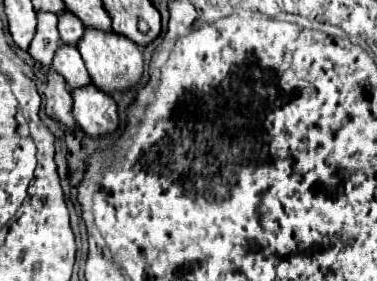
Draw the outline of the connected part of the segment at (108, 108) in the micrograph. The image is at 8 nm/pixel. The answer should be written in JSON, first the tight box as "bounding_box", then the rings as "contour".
{"bounding_box":[72,83,118,137],"contour":[[[94,83],[84,85],[84,87],[76,87],[72,91],[72,101],[74,101],[72,115],[84,133],[88,133],[92,137],[102,137],[118,127],[118,109],[116,109],[114,99],[108,97],[108,93],[100,91]]]}

